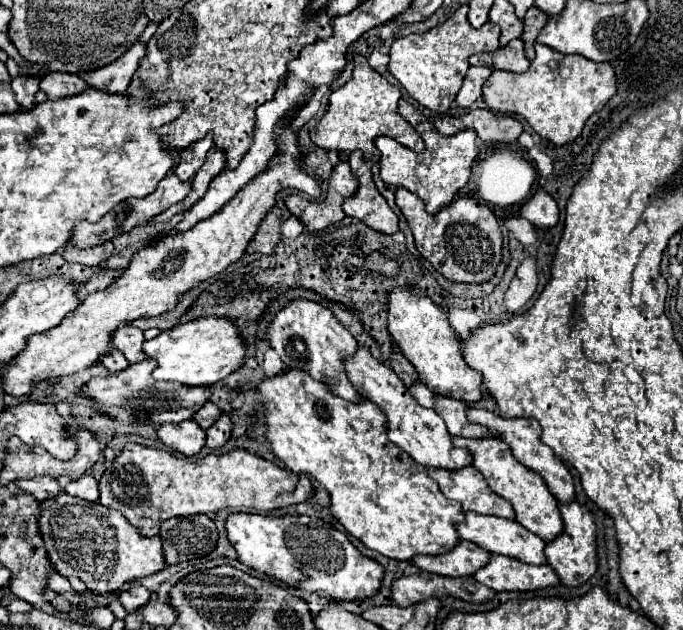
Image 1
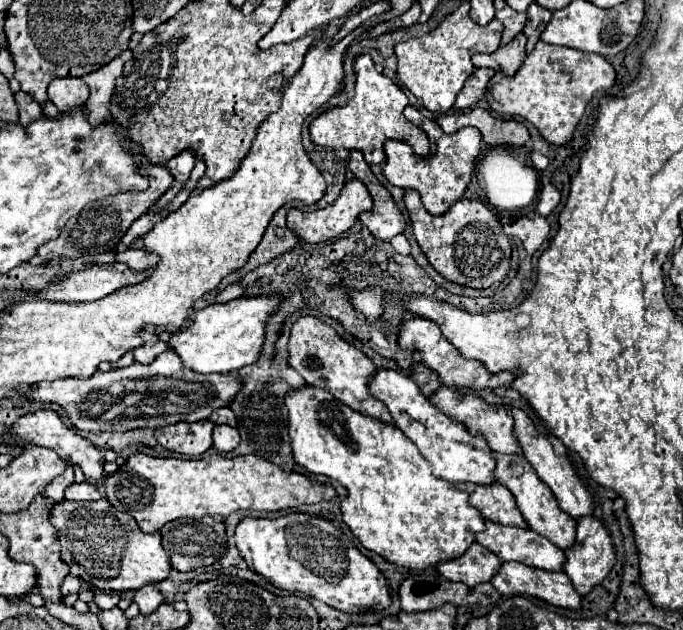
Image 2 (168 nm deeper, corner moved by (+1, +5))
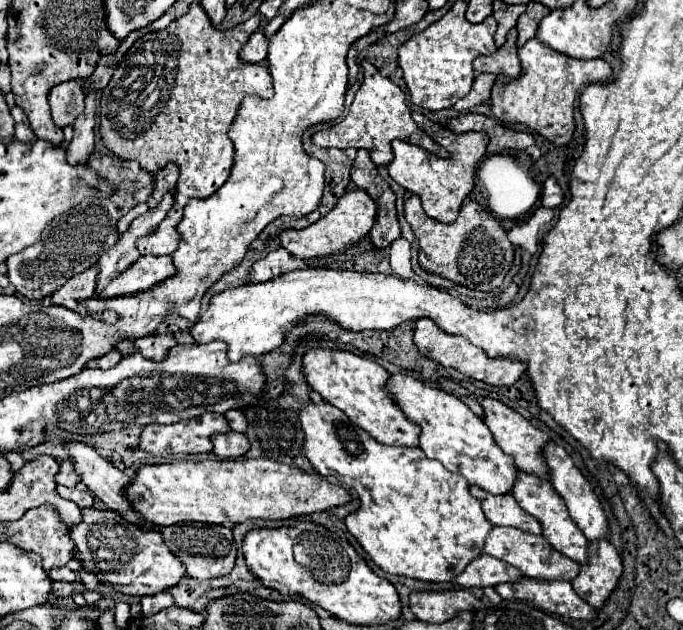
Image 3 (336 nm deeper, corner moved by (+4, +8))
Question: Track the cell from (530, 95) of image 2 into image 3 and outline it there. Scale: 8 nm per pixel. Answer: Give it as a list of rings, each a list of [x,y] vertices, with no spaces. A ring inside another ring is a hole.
[[[538,38],[528,40],[518,48],[518,58],[522,72],[518,78],[502,84],[502,90],[496,98],[490,98],[490,110],[500,122],[520,122],[556,146],[564,146],[572,140],[574,134],[574,100],[586,84],[592,82],[610,82],[612,68],[606,60],[578,60],[562,52],[556,52],[544,46]]]

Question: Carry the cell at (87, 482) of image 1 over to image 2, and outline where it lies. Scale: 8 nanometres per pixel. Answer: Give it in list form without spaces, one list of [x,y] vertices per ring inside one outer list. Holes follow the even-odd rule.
[[[73,483],[69,489],[65,489],[65,499],[69,499],[69,501],[97,501],[97,499],[101,499],[101,493],[91,483]]]

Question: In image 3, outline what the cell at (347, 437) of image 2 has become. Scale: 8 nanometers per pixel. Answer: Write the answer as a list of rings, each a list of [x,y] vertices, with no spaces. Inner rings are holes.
[[[320,402],[320,404],[306,404],[300,414],[298,414],[298,420],[300,420],[300,426],[304,430],[304,444],[302,444],[302,452],[304,456],[310,460],[310,464],[314,466],[316,472],[320,472],[322,476],[334,476],[340,484],[352,488],[358,498],[360,498],[360,506],[356,512],[348,514],[346,516],[346,526],[348,526],[348,532],[358,540],[358,544],[366,550],[366,554],[384,570],[384,572],[390,572],[390,574],[400,574],[400,576],[406,576],[406,578],[416,578],[416,580],[424,580],[424,582],[450,582],[456,574],[460,574],[466,564],[474,558],[478,558],[482,554],[482,548],[484,548],[484,540],[486,536],[490,534],[492,530],[492,524],[486,520],[482,508],[480,508],[480,500],[470,496],[468,492],[468,482],[460,476],[460,474],[454,474],[454,472],[448,472],[440,462],[436,460],[430,460],[426,458],[426,454],[422,454],[422,448],[406,448],[406,446],[400,446],[400,448],[392,448],[392,446],[386,446],[386,444],[380,444],[376,438],[372,438],[366,430],[358,428],[356,424],[352,424],[346,414],[342,414],[342,410],[330,406],[328,402]]]

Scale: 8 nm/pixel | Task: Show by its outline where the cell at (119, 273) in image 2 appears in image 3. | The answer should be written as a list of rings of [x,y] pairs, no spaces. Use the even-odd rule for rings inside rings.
[[[140,256],[130,270],[124,270],[106,286],[102,298],[112,298],[120,294],[134,294],[152,288],[162,282],[162,278],[170,278],[174,274],[174,264],[170,256]]]

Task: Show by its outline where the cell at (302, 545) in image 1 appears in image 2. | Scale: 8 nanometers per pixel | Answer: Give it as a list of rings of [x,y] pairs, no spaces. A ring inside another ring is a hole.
[[[289,513],[285,517],[277,519],[255,519],[245,517],[235,531],[237,549],[241,557],[245,559],[247,567],[259,575],[263,575],[269,583],[273,583],[279,589],[301,593],[307,597],[315,597],[329,607],[343,611],[343,613],[361,613],[361,611],[383,611],[391,605],[389,597],[389,583],[383,577],[383,573],[375,567],[373,561],[369,561],[351,541],[349,537],[333,523],[315,515],[307,513]]]

